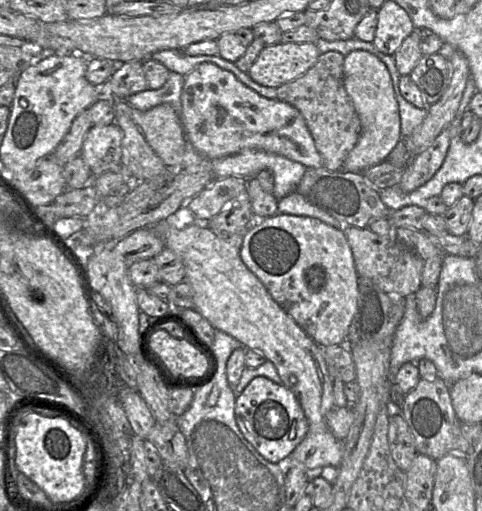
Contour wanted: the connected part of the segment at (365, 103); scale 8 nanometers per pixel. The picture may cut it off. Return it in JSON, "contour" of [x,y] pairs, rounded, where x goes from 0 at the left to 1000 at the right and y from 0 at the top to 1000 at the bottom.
{"contour":[[[737,98],[716,110],[714,168],[749,239],[749,260],[737,288],[720,303],[701,335],[753,339],[803,313],[809,297],[834,272],[830,223],[813,155],[799,125],[778,108]]]}

